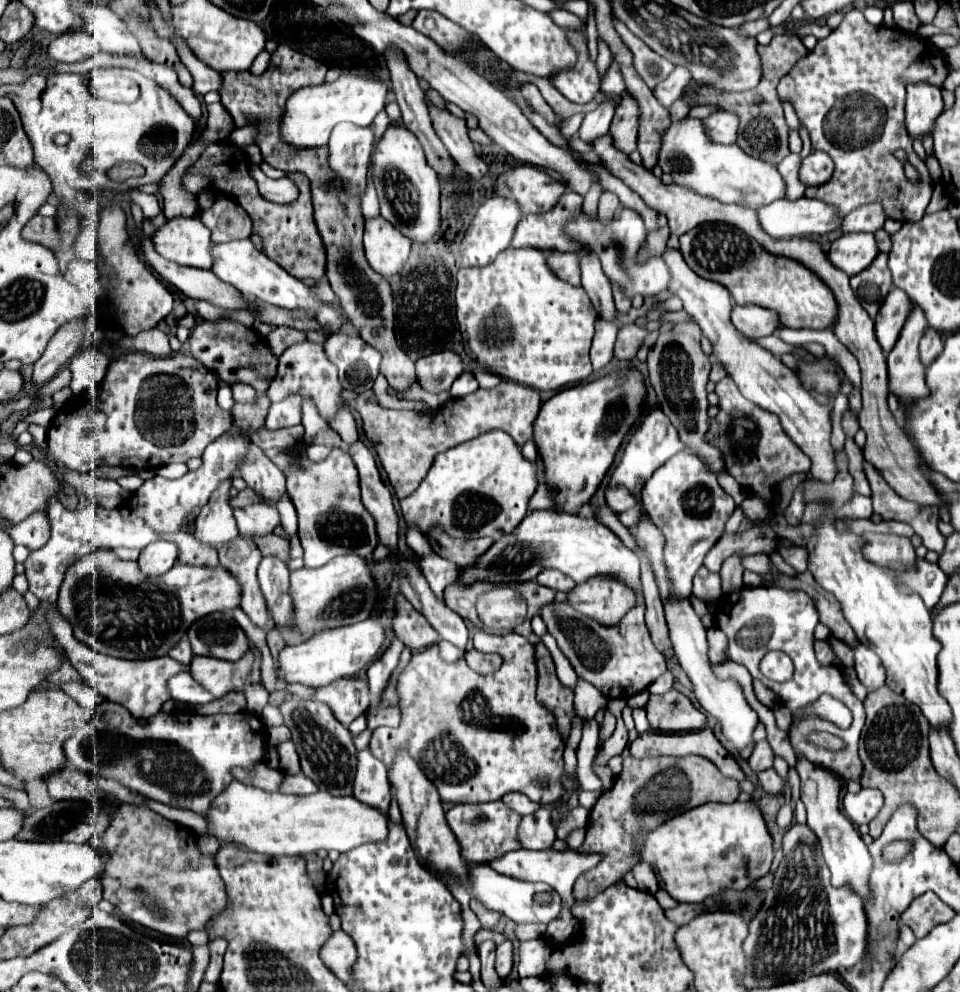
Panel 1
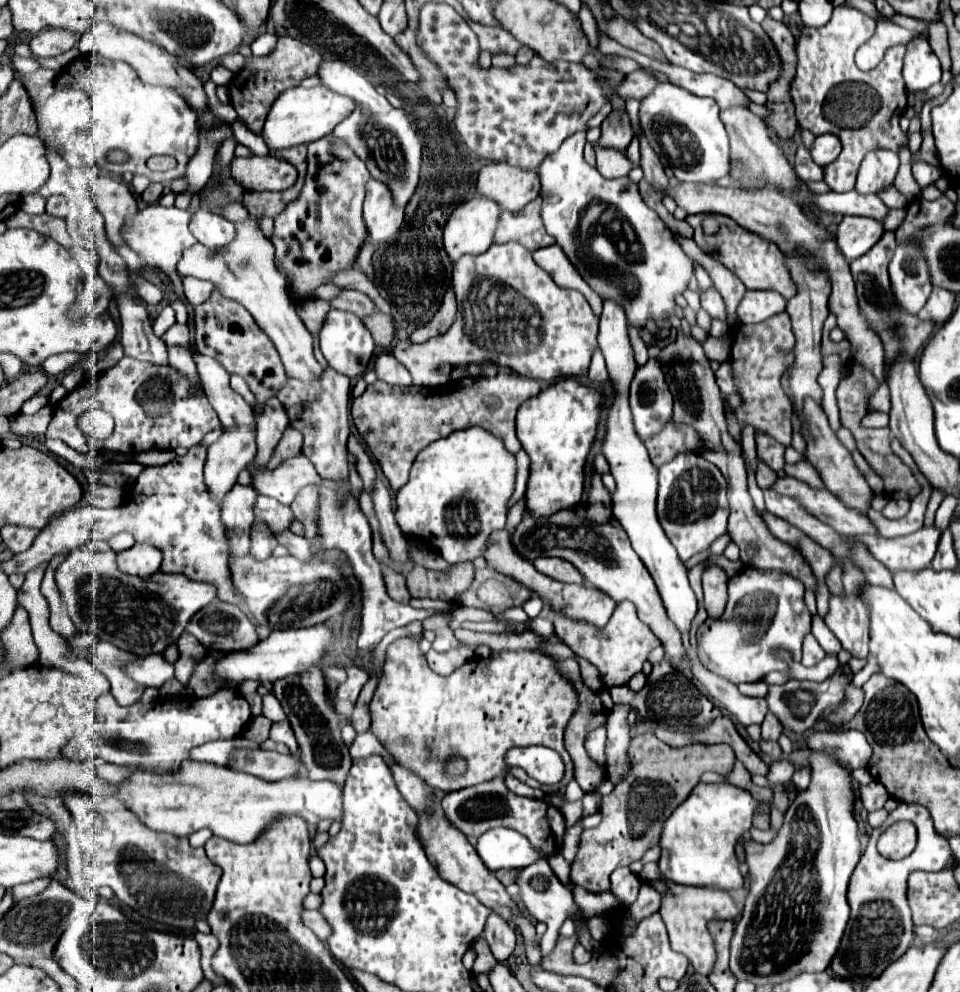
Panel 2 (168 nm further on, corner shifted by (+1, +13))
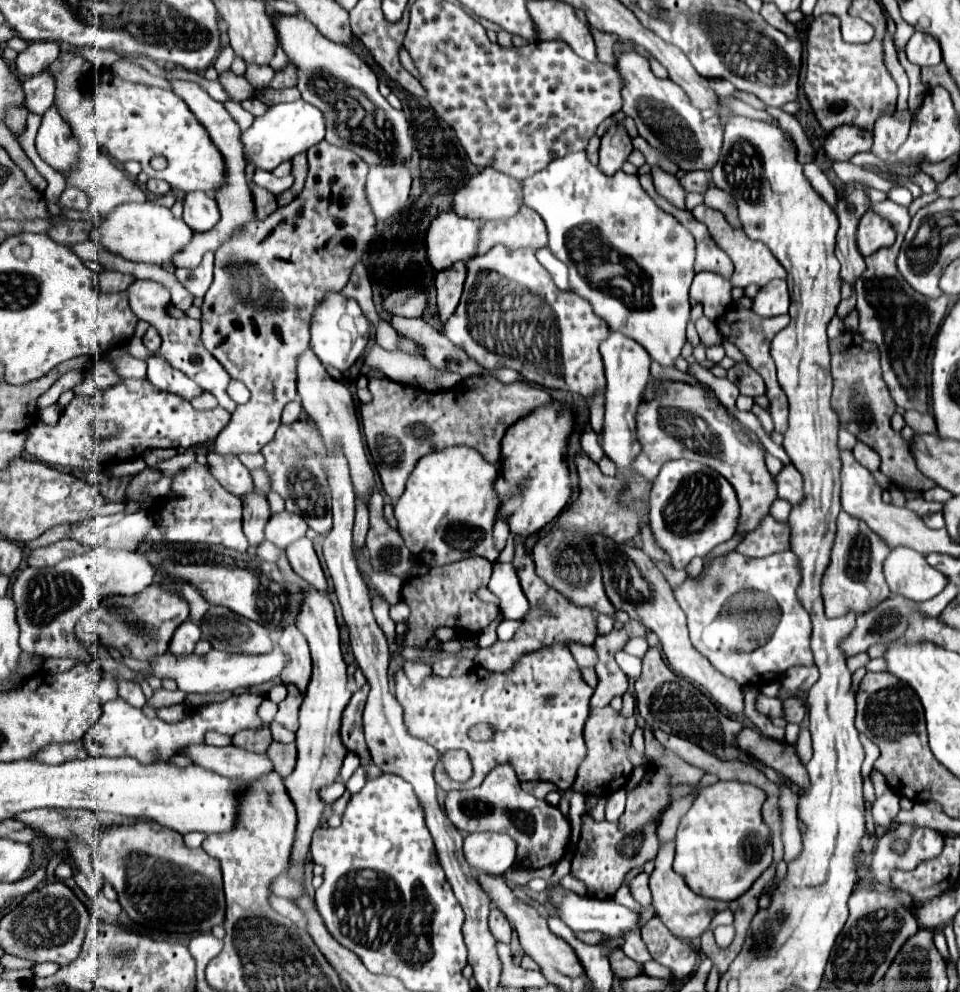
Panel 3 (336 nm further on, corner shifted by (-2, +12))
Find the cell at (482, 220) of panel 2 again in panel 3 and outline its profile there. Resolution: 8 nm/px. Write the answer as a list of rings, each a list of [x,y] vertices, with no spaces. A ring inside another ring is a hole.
[[[453,211],[441,213],[431,219],[425,235],[425,257],[431,269],[441,271],[457,259],[467,259],[475,253],[479,223],[463,219]]]

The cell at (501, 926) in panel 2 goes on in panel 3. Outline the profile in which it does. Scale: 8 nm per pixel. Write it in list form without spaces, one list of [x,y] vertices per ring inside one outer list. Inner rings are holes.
[[[491,907],[491,913],[489,913],[489,931],[491,931],[491,935],[497,941],[503,941],[503,943],[511,941],[513,929],[511,929],[507,917],[497,907]]]

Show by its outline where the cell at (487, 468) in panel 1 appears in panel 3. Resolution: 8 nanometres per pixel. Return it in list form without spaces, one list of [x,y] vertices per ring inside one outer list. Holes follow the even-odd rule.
[[[465,445],[433,451],[419,459],[407,479],[405,493],[395,505],[397,529],[417,561],[439,567],[473,555],[497,559],[499,551],[493,545],[497,513],[493,479],[497,473],[497,465],[485,463],[477,451]]]

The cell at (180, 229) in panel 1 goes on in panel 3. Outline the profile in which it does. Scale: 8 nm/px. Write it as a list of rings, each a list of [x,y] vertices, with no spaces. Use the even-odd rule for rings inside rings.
[[[153,201],[145,203],[125,203],[111,211],[107,217],[101,217],[97,227],[91,233],[95,245],[101,245],[109,253],[121,255],[129,261],[143,261],[143,263],[165,263],[171,261],[171,255],[185,247],[193,231],[185,225],[183,219],[175,219],[167,207],[161,207]]]

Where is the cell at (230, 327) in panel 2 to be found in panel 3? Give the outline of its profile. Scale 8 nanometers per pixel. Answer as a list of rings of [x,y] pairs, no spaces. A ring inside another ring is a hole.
[[[317,143],[307,151],[309,175],[303,191],[293,203],[279,207],[265,219],[249,221],[233,239],[215,251],[215,279],[203,301],[203,345],[225,367],[225,371],[247,385],[251,399],[239,405],[225,431],[217,437],[217,453],[259,453],[281,425],[283,407],[297,399],[297,357],[309,347],[309,315],[329,291],[341,291],[353,265],[375,239],[373,211],[365,193],[367,163],[353,151],[331,143]]]

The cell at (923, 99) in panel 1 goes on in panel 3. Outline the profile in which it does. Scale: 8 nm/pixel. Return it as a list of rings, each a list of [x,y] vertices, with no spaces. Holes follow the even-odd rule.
[[[915,31],[913,37],[909,39],[905,51],[907,51],[907,59],[919,67],[931,67],[931,65],[941,63],[939,41],[933,39],[933,35],[929,35],[929,33]]]

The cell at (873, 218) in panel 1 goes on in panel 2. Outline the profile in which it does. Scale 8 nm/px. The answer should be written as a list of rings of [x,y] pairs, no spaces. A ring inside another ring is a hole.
[[[878,150],[874,154],[866,154],[862,160],[858,180],[856,180],[856,192],[858,194],[880,194],[886,188],[894,184],[896,172],[898,172],[898,156]]]

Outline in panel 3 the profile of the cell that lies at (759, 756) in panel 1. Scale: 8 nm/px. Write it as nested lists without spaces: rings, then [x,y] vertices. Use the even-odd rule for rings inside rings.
[[[799,697],[785,699],[785,721],[787,723],[801,723],[805,719],[805,701]]]

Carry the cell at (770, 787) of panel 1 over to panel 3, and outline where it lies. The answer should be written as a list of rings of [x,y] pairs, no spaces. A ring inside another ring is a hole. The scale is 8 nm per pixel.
[[[747,689],[745,691],[745,715],[757,725],[757,729],[763,733],[763,735],[767,735],[767,737],[773,737],[773,739],[785,739],[783,735],[785,735],[785,731],[781,729],[781,727],[777,727],[777,725],[773,725],[771,723],[771,719],[767,717],[767,715],[763,715],[763,713],[759,713],[757,709],[755,709],[755,701],[757,701],[757,691],[753,691],[753,689]]]

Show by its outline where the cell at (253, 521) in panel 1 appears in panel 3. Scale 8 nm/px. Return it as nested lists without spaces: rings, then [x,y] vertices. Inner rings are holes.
[[[281,511],[267,521],[265,539],[285,551],[291,543],[305,537],[305,531],[307,531],[307,523],[305,523],[305,519],[301,519],[301,515]]]

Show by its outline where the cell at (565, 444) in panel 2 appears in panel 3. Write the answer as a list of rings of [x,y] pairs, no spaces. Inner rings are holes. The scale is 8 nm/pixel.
[[[549,403],[549,405],[539,407],[537,411],[529,413],[525,419],[513,423],[505,431],[505,437],[501,439],[501,467],[499,467],[499,475],[493,483],[493,489],[499,497],[497,517],[501,517],[509,525],[513,535],[529,537],[529,535],[541,531],[569,503],[569,499],[573,495],[569,475],[567,475],[569,473],[567,471],[567,439],[571,435],[571,427],[573,427],[573,407],[563,405],[563,403]]]

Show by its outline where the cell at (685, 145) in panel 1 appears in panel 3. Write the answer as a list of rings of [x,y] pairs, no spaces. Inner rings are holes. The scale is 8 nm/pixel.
[[[619,41],[615,69],[623,81],[621,95],[623,107],[621,115],[633,117],[639,135],[655,149],[665,153],[679,169],[711,169],[717,163],[723,143],[723,125],[717,117],[701,117],[701,111],[695,109],[687,95],[671,79],[659,79],[653,75],[649,61],[635,51],[633,41]]]

